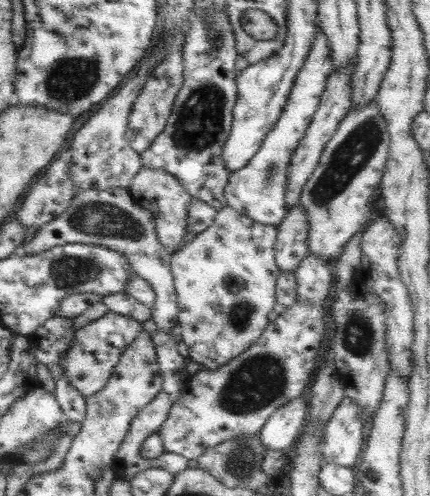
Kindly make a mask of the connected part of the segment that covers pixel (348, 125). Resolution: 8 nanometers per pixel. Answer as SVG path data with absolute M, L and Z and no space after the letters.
M376 98L370 105L366 103L360 109L351 109L340 121L299 198L306 216L310 217L306 238L308 252L312 251L324 260L335 260L342 254L346 242L378 216L379 208L370 207L368 202L372 196L381 194L380 182L388 163L389 142L386 119L378 109Z

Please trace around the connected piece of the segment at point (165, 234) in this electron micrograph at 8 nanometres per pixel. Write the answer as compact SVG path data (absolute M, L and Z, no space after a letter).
M142 168L138 171L129 186L132 198L144 206L144 210L148 210L152 214L152 220L156 224L156 234L158 234L158 242L167 250L173 252L184 246L186 234L188 234L188 207L190 206L191 196L178 179L166 170L154 170L150 168Z

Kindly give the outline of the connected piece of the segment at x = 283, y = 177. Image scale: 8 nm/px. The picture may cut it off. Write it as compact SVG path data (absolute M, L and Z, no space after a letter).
M317 28L314 43L306 55L306 61L294 81L293 89L288 95L286 106L278 121L264 137L258 152L254 154L247 166L232 171L224 190L227 206L251 218L254 222L277 227L286 216L286 182L291 166L292 155L298 142L304 138L309 128L311 117L320 104L321 94L326 88L326 81L334 71L334 63L330 57L328 37L321 28Z

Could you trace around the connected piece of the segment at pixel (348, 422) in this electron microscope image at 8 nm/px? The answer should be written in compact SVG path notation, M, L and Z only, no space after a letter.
M350 398L340 402L323 430L323 461L352 468L362 454L366 417Z

